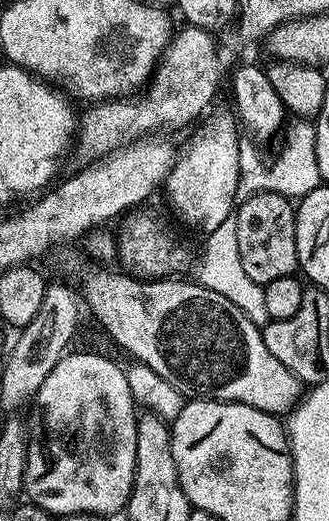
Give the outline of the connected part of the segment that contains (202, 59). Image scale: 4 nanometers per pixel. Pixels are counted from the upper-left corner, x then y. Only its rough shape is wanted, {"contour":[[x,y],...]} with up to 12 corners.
{"contour":[[185,25],[148,85],[98,102],[81,135],[110,153],[211,105],[227,57]]}

